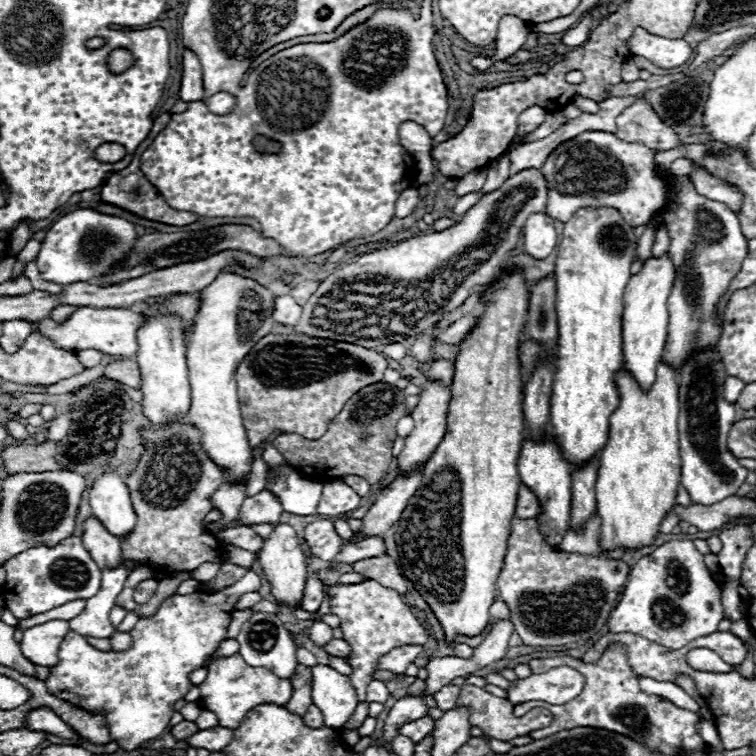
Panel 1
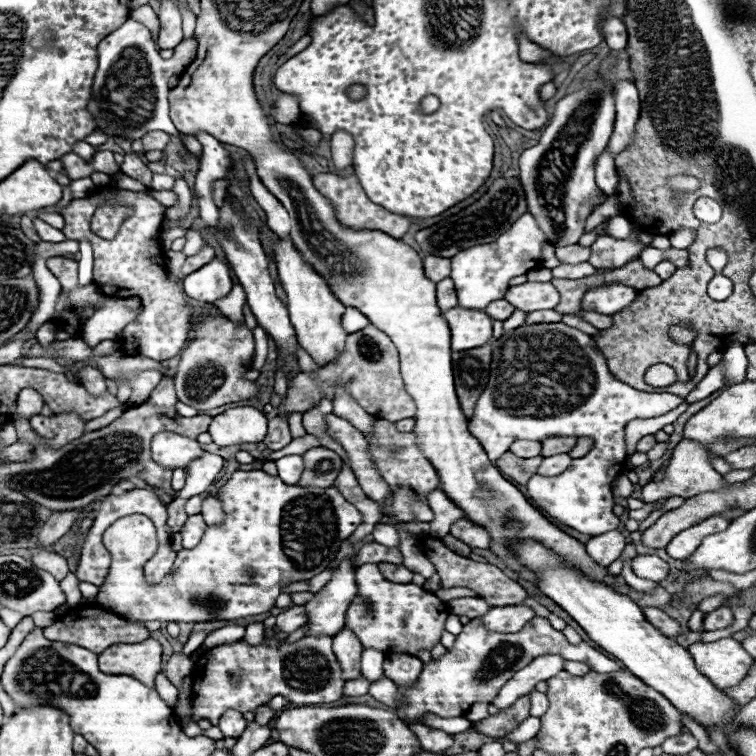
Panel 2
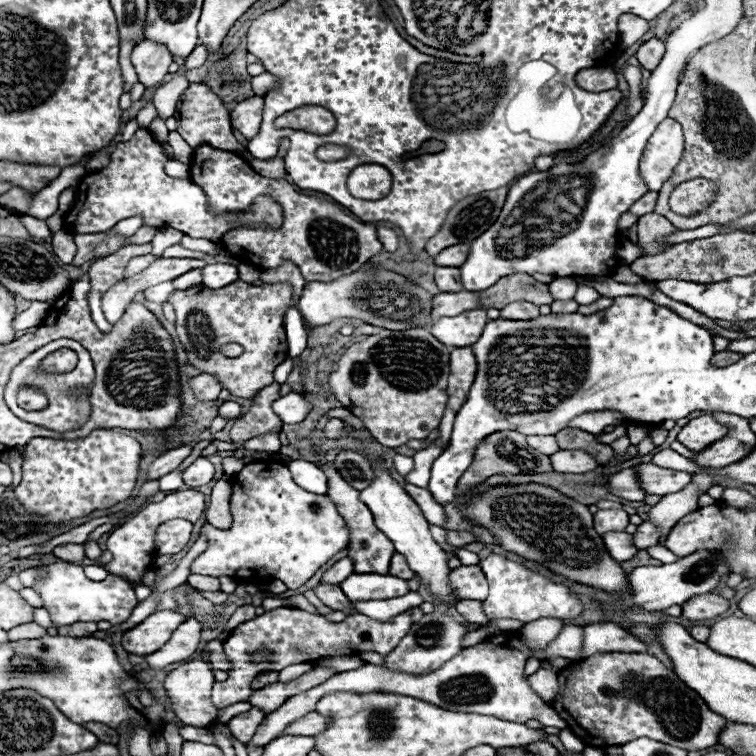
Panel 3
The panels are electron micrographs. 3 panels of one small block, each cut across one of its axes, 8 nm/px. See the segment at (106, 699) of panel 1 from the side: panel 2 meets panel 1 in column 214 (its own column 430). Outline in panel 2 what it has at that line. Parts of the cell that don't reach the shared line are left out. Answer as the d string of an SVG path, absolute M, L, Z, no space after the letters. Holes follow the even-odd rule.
M364 564L356 570L358 594L354 596L348 612L346 626L360 638L364 648L376 648L386 654L410 654L418 650L432 650L440 642L444 622L450 614L446 602L432 592L416 584L394 584L388 582L376 564ZM408 644L408 646L398 646Z

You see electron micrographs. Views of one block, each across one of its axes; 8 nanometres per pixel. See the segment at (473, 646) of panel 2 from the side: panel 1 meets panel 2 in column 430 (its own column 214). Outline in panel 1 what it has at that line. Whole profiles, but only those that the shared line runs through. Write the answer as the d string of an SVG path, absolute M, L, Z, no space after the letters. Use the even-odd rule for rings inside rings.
M236 652L226 658L218 658L208 666L208 684L200 684L200 698L198 704L202 710L210 710L216 714L218 724L224 728L234 730L242 724L248 710L260 704L278 704L284 706L292 696L292 684L288 678L278 678L268 668L254 668L248 666L242 656Z

